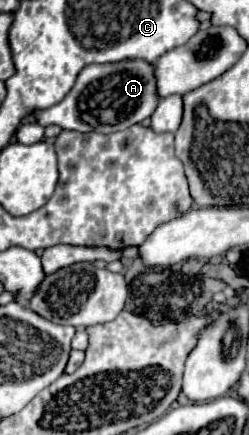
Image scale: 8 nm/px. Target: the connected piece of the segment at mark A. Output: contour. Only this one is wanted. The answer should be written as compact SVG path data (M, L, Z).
M124 59L118 63L94 63L86 65L70 89L70 93L56 105L48 109L36 109L32 117L42 125L58 125L68 131L80 133L114 133L124 131L136 123L148 119L158 107L156 93L156 63L148 63L144 59Z

